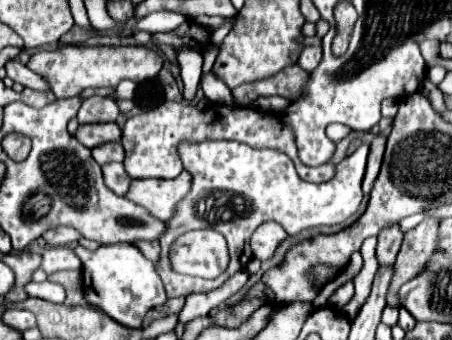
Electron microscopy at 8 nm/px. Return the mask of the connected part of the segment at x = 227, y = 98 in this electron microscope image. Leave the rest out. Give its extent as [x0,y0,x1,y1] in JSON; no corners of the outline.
[200,73,234,105]

